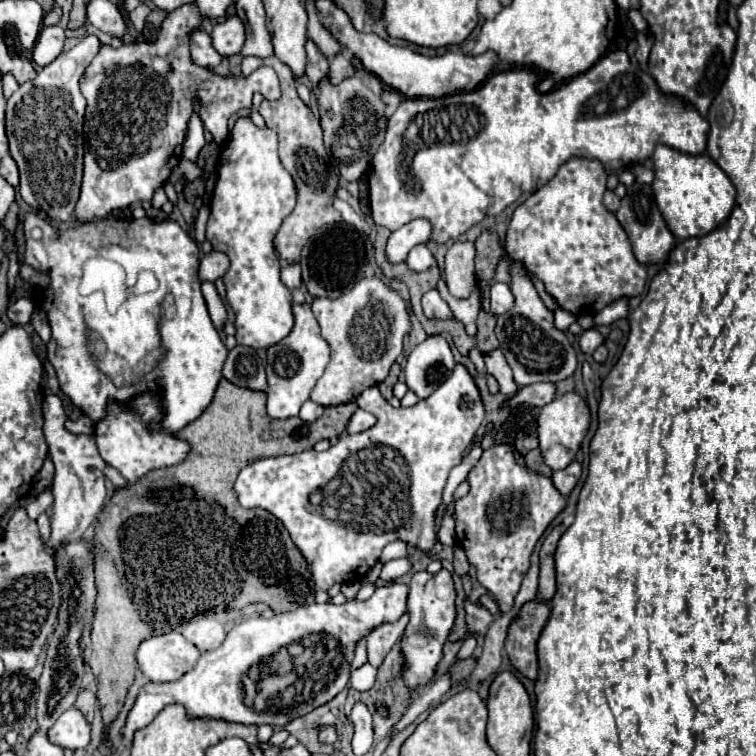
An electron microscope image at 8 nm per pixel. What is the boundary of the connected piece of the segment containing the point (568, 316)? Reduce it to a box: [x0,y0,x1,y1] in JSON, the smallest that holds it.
[555,307,577,331]

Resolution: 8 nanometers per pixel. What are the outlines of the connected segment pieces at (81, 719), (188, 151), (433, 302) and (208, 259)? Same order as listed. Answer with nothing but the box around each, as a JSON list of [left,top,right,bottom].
[[47,707,91,751],[183,107,205,161],[421,289,453,319],[199,251,229,281]]

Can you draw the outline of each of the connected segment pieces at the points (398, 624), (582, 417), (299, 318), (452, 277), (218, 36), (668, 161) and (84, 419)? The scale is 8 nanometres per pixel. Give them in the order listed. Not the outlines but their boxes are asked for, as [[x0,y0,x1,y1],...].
[[367,613,409,669],[537,393,591,471],[267,303,329,419],[445,241,475,297],[211,17,245,57],[653,145,735,241],[65,415,95,435]]

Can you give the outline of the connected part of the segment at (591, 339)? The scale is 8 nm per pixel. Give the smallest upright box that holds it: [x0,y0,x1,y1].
[579,329,603,355]

